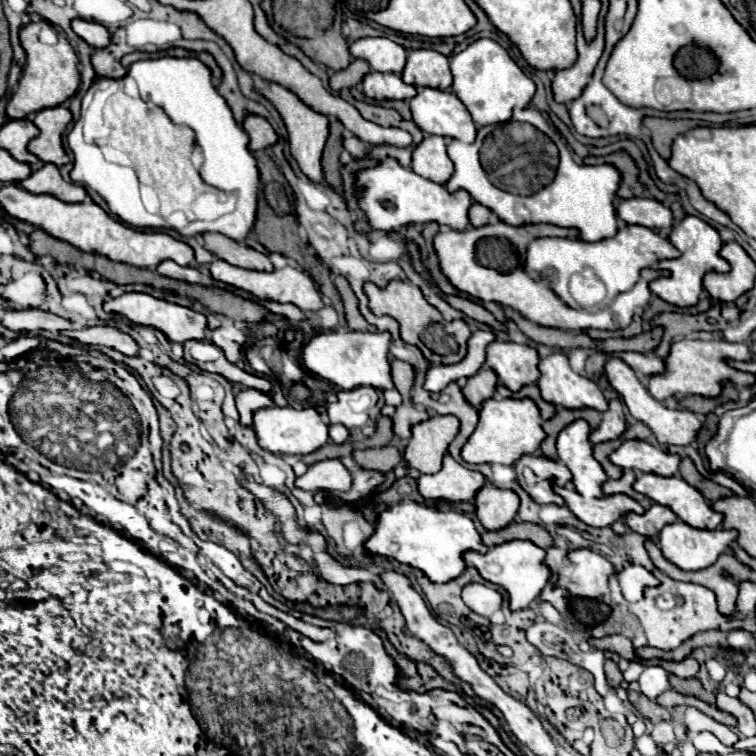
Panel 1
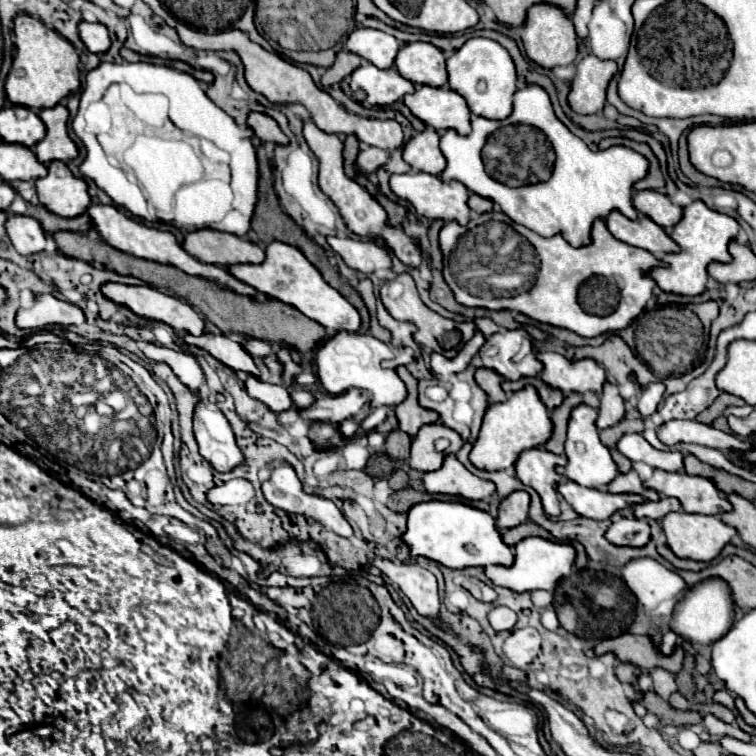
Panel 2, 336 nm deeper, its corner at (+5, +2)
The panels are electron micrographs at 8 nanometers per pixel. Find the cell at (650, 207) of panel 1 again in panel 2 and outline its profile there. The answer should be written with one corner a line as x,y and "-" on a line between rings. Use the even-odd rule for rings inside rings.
641,190
633,194
633,204
639,212
643,212
645,216
649,216
653,222
657,222
663,228
675,226
681,216
683,216
683,208
673,204
665,194
655,192
655,190

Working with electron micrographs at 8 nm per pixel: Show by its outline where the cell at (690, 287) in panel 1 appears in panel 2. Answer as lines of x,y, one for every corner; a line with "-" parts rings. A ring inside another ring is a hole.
695,200
683,210
681,222
673,228
671,238
681,246
681,252
677,254
665,254
663,262
673,270
673,274
651,274
651,278
657,282
657,286
663,292
675,292
685,296
697,296
705,292
707,286
707,266
709,262
729,262
731,254
727,250
729,242
737,236
739,224
735,218
709,210
703,200

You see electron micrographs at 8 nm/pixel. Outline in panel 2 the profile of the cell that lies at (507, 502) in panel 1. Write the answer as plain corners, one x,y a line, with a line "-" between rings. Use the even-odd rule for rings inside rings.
513,492
499,504
499,514
497,514
497,528
499,530
509,530
519,524
523,524
529,518
529,494
527,492

